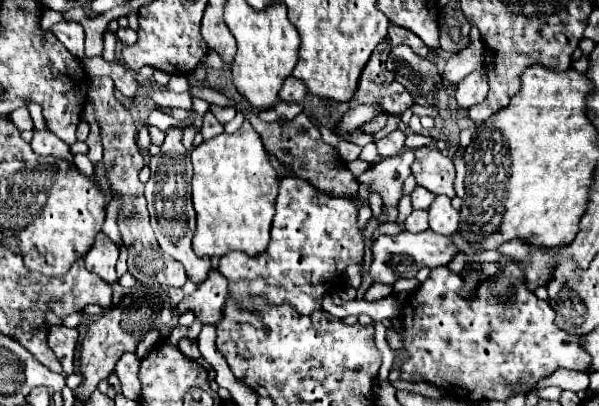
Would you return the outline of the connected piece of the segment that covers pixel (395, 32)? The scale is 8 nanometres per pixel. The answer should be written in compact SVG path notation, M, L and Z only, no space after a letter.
M390 26L388 28L388 40L390 40L390 44L392 46L398 46L400 42L412 42L410 38L408 38L408 34L410 34L410 30L404 30L404 28L400 28L400 26Z

